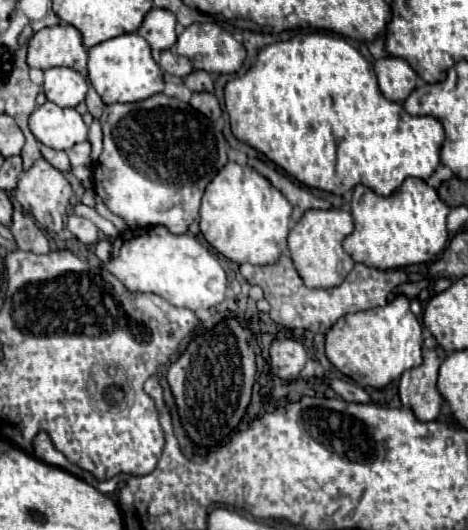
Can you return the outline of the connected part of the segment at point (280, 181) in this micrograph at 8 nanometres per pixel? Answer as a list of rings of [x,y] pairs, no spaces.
[[[248,158],[248,164],[254,166],[262,176],[266,176],[266,178],[288,198],[288,202],[290,202],[292,208],[294,208],[294,210],[292,210],[292,224],[298,222],[300,216],[302,216],[306,210],[312,210],[312,208],[324,208],[324,210],[326,210],[326,208],[332,206],[328,200],[318,198],[318,196],[314,196],[310,190],[306,190],[306,188],[294,184],[288,176],[280,174],[276,168],[268,166],[268,164],[262,162],[260,158]]]

